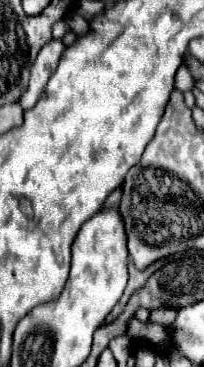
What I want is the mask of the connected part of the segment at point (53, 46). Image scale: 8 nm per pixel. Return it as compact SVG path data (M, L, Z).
M57 38L57 40L47 42L45 48L39 52L39 56L37 56L33 68L31 68L31 80L29 80L31 86L27 86L27 90L23 92L23 96L19 100L19 104L25 110L31 108L31 106L35 106L35 102L43 94L43 90L47 86L47 80L55 72L55 68L57 68L57 64L59 64L59 60L61 60L61 56L63 56L65 50L67 50L65 42L61 38Z

